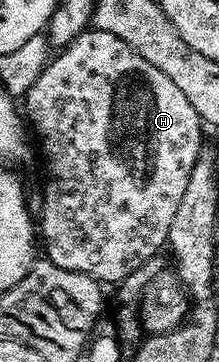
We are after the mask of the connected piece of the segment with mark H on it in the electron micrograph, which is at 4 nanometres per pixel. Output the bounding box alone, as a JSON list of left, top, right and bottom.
[23,28,203,283]

